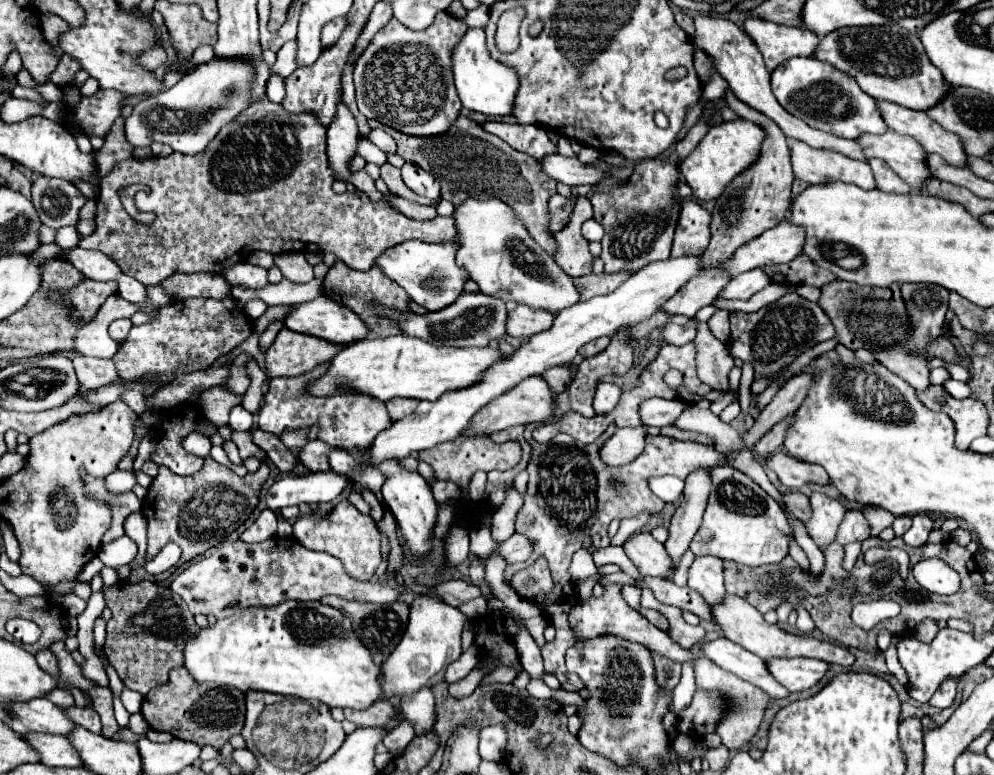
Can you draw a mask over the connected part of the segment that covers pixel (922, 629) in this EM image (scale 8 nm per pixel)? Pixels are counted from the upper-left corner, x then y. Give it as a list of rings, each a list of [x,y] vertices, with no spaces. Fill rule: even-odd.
[[[925,620],[921,626],[917,626],[917,628],[915,628],[913,636],[915,636],[917,640],[925,642],[925,644],[931,644],[931,642],[933,642],[933,638],[937,636],[937,632],[939,632],[937,622],[935,622],[935,620]]]

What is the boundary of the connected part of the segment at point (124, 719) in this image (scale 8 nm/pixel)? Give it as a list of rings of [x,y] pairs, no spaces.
[[[113,694],[113,708],[115,708],[115,718],[117,718],[119,726],[121,726],[121,728],[125,728],[125,726],[129,724],[129,712],[123,708],[123,704],[121,704],[119,696],[115,696],[115,694]]]

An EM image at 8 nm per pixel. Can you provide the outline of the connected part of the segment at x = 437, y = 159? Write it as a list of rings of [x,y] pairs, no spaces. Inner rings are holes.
[[[459,116],[447,134],[435,138],[415,138],[393,128],[385,128],[385,132],[391,134],[397,142],[397,154],[401,158],[405,158],[407,162],[415,162],[425,172],[439,178],[441,196],[445,196],[445,200],[449,200],[455,208],[467,198],[485,200],[491,196],[503,200],[507,206],[513,208],[515,216],[521,220],[527,232],[531,232],[531,238],[549,254],[553,254],[555,240],[547,232],[547,200],[557,192],[557,182],[539,168],[535,158],[523,152],[515,152],[507,142],[491,136],[489,132],[483,132],[477,122],[465,116]]]

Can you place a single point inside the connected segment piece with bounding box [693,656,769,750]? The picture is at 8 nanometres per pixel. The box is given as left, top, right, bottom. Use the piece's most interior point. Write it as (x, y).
(746, 703)

